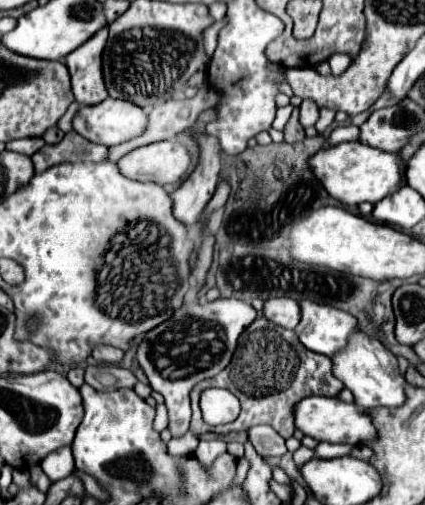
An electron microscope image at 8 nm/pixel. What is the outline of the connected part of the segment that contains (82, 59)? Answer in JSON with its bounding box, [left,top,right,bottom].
[65,27,109,105]

